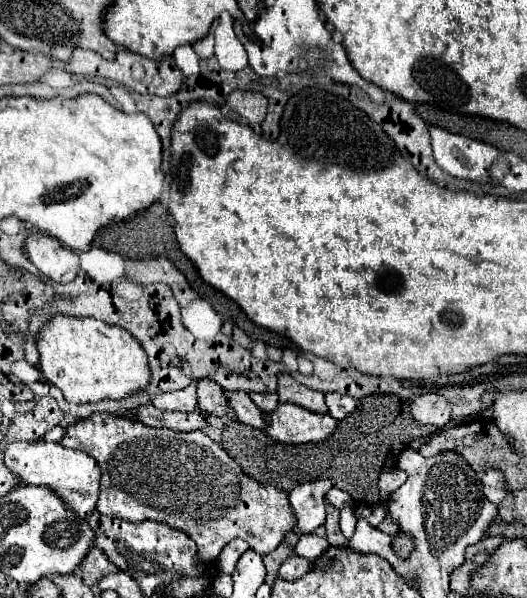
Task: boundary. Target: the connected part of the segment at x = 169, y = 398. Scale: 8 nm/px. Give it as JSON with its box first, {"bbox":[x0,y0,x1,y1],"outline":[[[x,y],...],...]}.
{"bbox":[152,379,198,411],"outline":[[[194,379],[194,381],[192,381],[186,389],[182,389],[182,391],[154,395],[154,397],[152,397],[152,403],[154,403],[158,409],[164,409],[164,411],[194,411],[194,409],[198,407],[196,387],[198,387],[198,381]]]}

